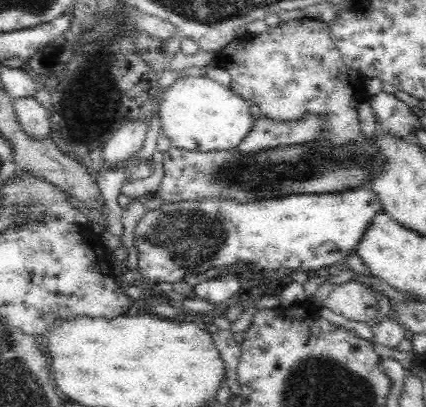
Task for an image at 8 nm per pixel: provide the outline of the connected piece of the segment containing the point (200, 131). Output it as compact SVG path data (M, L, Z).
M206 76L179 77L163 90L157 116L161 122L160 134L167 136L172 146L205 153L232 150L254 125L248 102L230 87L221 86Z

